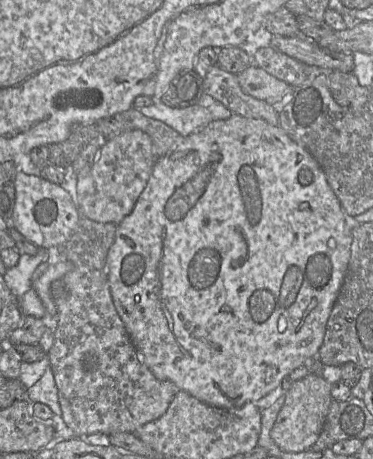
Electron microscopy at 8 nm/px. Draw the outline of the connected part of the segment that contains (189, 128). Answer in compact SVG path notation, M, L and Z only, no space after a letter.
M154 100L150 106L138 110L149 118L164 122L183 137L191 135L211 122L228 119L233 114L217 100L208 107L196 104L185 108L172 108L161 100Z

